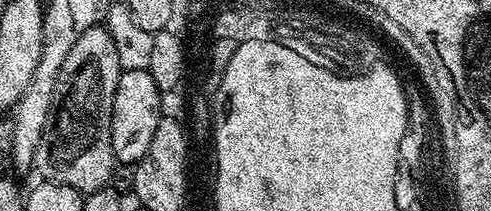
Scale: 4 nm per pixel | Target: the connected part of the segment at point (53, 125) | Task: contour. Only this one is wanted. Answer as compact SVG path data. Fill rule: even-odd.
M103 24L86 31L74 43L58 83L54 87L54 103L50 107L50 119L42 131L42 143L34 162L35 172L46 181L74 187L85 195L105 188L112 177L112 104L114 91L122 70L118 63L118 51L114 39Z

